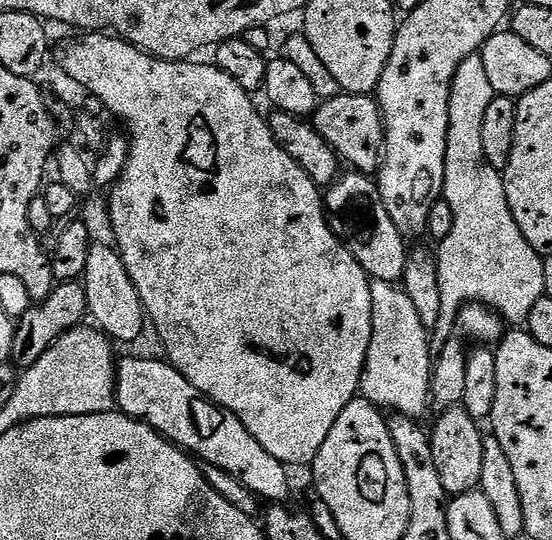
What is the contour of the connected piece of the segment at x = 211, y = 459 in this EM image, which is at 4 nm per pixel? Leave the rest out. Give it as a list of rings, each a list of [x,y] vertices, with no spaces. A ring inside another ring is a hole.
[[[130,356],[127,360],[119,359],[116,364],[114,391],[117,411],[144,422],[149,428],[156,429],[171,444],[176,444],[187,453],[193,454],[202,464],[220,466],[220,470],[228,470],[228,474],[232,474],[236,482],[244,482],[244,486],[248,486],[248,490],[252,490],[263,501],[289,501],[290,476],[286,473],[289,472],[287,465],[272,458],[272,454],[268,454],[268,450],[264,450],[264,446],[260,446],[260,442],[256,442],[256,438],[252,438],[252,434],[244,430],[244,422],[240,422],[236,414],[224,410],[220,405],[202,396],[200,390],[189,384],[184,374],[177,372],[165,359],[145,360],[142,356]]]

